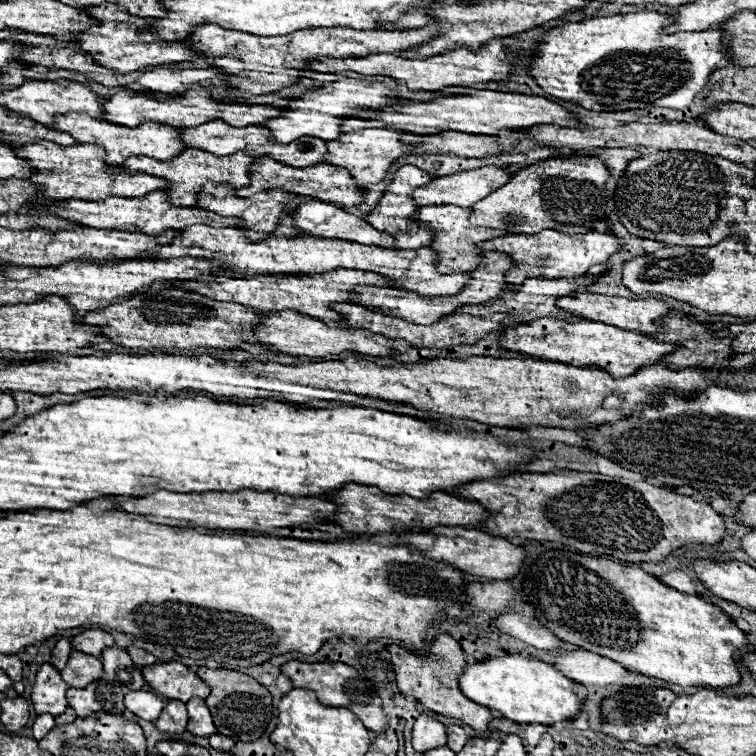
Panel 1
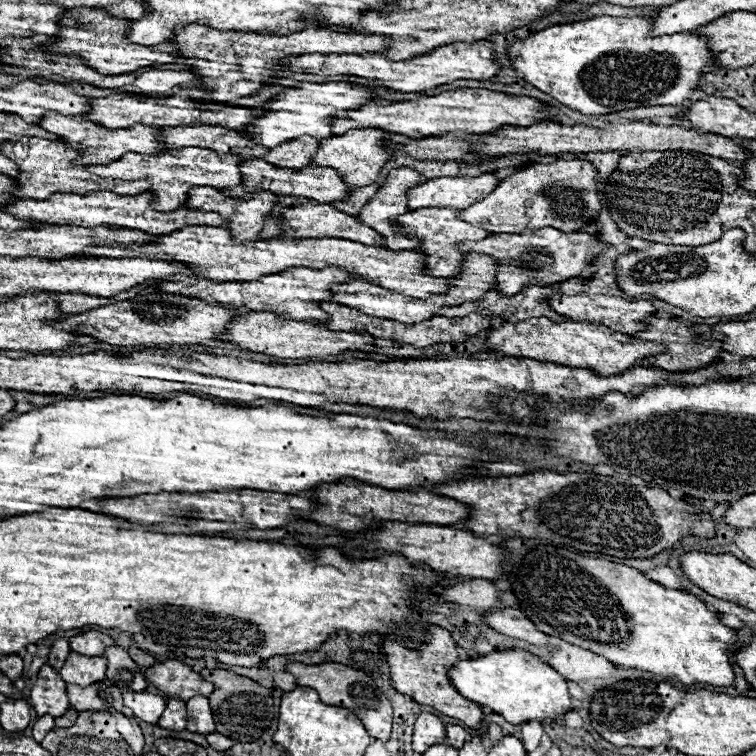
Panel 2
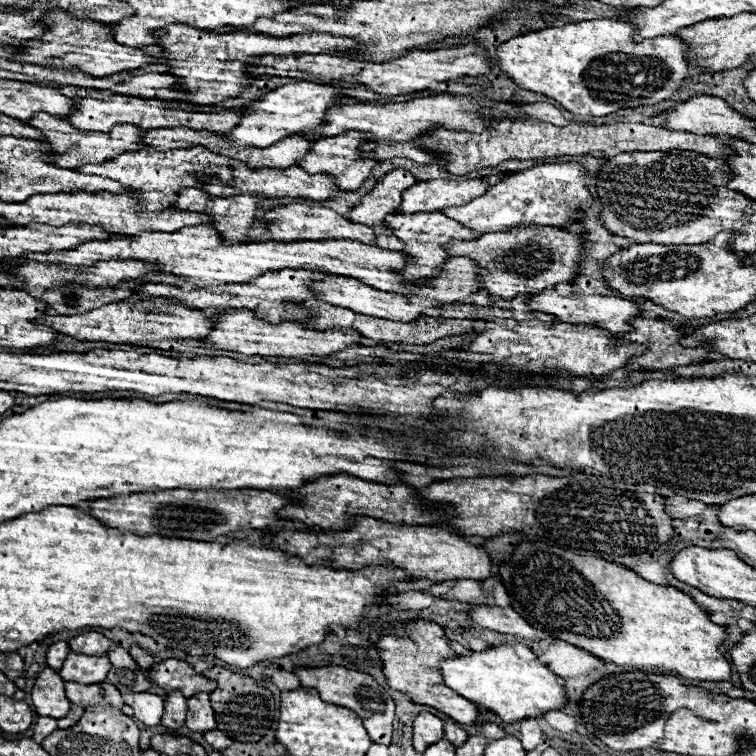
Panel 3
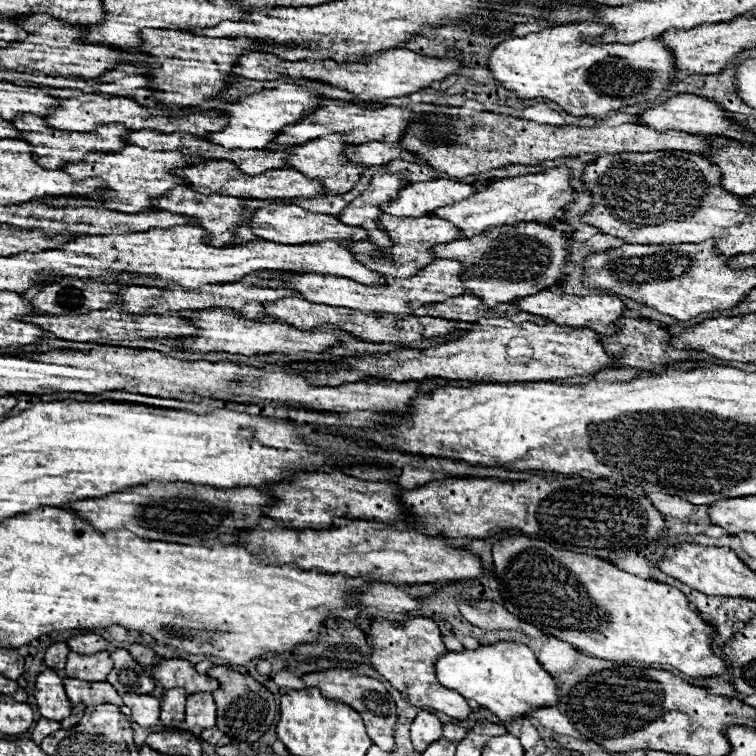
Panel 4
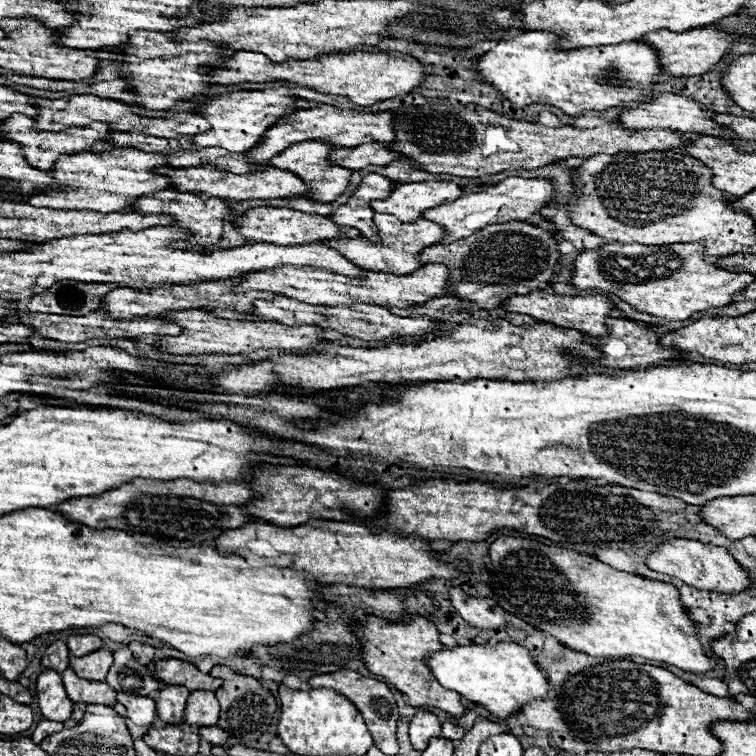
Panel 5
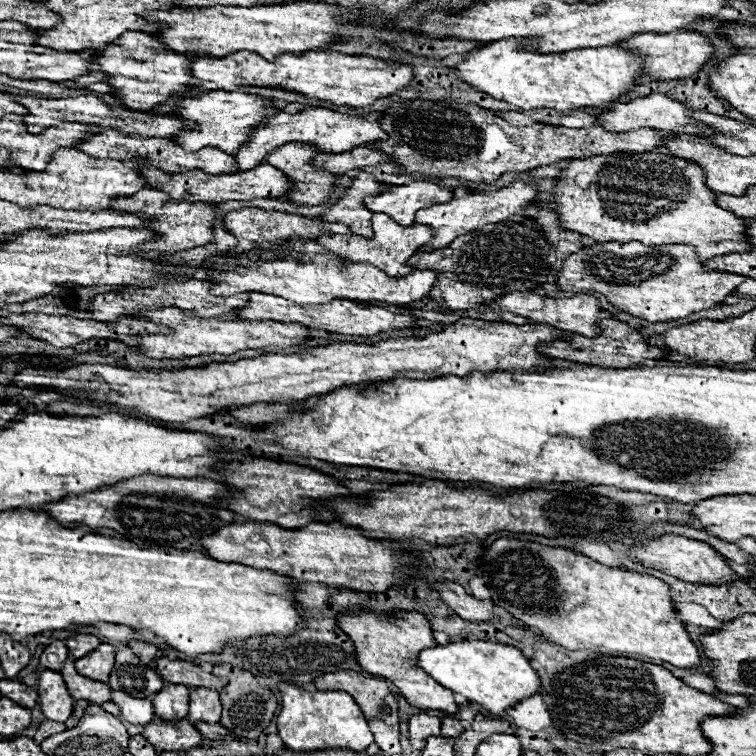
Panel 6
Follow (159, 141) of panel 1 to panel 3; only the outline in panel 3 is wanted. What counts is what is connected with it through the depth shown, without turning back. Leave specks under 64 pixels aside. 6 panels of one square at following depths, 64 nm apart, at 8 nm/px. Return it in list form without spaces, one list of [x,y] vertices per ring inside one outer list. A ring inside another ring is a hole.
[[[40,112],[38,116],[32,116],[28,120],[28,124],[32,128],[38,128],[42,132],[48,134],[48,144],[54,148],[54,158],[50,160],[52,164],[58,164],[58,168],[76,168],[76,166],[84,166],[84,164],[100,164],[108,158],[114,158],[122,152],[128,150],[140,150],[146,148],[140,140],[142,140],[142,130],[134,128],[132,124],[118,124],[114,126],[110,132],[84,132],[78,128],[72,128],[66,120],[58,118],[58,116],[50,116]]]

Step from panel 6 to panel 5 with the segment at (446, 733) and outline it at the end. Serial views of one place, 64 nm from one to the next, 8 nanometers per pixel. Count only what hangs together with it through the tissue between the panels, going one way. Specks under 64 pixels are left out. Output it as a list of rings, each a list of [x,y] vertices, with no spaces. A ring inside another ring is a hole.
[[[444,722],[442,724],[442,738],[450,738],[450,740],[460,740],[464,736],[464,730],[452,722]]]

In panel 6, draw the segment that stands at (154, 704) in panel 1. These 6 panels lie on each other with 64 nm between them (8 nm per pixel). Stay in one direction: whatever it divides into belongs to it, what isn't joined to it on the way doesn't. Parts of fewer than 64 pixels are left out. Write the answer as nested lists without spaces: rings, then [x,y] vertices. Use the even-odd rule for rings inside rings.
[[[112,690],[110,700],[120,708],[120,716],[130,724],[146,726],[154,718],[154,706],[148,698],[132,698],[120,690]]]

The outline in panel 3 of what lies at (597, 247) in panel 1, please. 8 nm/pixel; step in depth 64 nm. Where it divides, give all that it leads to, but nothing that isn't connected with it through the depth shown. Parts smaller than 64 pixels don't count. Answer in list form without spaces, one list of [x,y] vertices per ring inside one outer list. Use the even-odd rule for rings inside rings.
[[[526,226],[526,228],[514,228],[510,232],[488,232],[476,240],[454,240],[452,244],[446,244],[446,252],[452,258],[466,256],[476,260],[478,276],[480,276],[478,280],[482,284],[482,290],[486,290],[490,300],[496,302],[496,300],[512,300],[518,294],[538,294],[558,282],[570,282],[578,272],[582,246],[584,242],[578,234],[568,234],[560,228],[550,228],[550,226],[542,226],[542,228]]]

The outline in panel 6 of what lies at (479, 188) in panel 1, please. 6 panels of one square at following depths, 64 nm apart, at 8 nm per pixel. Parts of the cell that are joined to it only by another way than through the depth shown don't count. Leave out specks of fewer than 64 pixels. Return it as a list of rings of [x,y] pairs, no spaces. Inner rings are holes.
[[[416,180],[404,186],[390,186],[382,192],[382,196],[368,196],[366,208],[388,214],[400,226],[410,226],[418,210],[444,204],[448,200],[452,200],[452,190],[440,188],[426,180]]]

